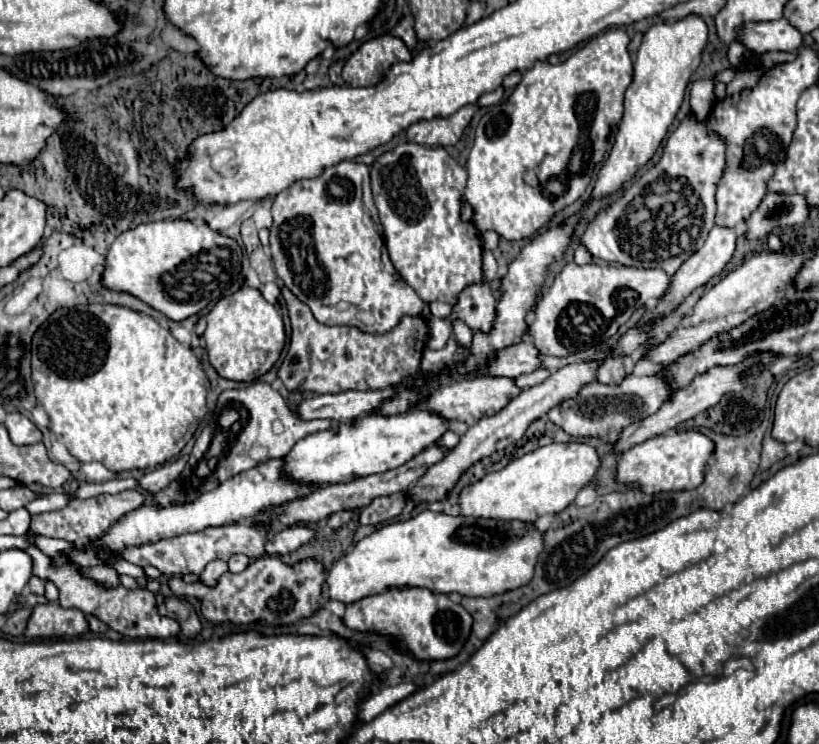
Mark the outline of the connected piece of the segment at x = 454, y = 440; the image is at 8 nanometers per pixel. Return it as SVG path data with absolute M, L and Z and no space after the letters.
M448 429L448 431L436 441L436 445L442 447L442 449L446 449L446 451L450 451L450 449L454 449L454 447L458 445L458 435L456 435L452 429Z

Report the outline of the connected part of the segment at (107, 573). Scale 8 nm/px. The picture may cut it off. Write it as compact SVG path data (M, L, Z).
M86 567L82 571L90 573L90 577L96 581L106 581L106 585L118 585L118 573L110 567Z

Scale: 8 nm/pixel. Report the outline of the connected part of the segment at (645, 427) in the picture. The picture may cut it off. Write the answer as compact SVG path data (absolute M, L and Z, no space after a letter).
M710 369L710 373L706 373L706 377L698 377L698 381L694 381L694 385L690 385L690 389L682 389L682 391L674 393L674 397L668 399L654 415L624 427L618 435L618 441L614 443L614 453L624 453L630 447L634 447L638 443L644 443L646 439L650 439L654 435L664 435L666 431L678 427L680 423L684 423L688 419L694 419L698 413L702 413L708 407L716 405L720 401L722 393L740 391L742 385L744 385L744 377L738 377L738 369Z

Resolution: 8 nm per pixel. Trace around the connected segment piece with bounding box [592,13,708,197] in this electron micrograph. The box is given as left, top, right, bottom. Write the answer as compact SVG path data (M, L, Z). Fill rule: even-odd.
M694 13L674 23L656 23L644 33L644 41L634 61L634 81L626 91L624 117L620 121L612 151L604 161L604 167L600 169L592 197L614 193L622 183L632 179L642 165L652 159L684 101L686 85L700 65L706 41L708 25L700 15Z

